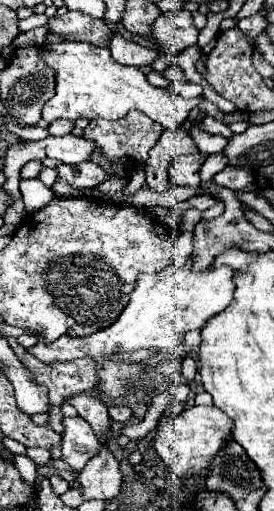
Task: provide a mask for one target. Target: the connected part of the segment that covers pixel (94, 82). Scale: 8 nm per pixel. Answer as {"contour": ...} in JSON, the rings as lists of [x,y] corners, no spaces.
{"contour":[[[60,43],[46,45],[42,53],[46,65],[56,71],[56,95],[44,105],[42,119],[110,119],[118,121],[128,115],[128,111],[136,109],[148,115],[152,121],[164,125],[166,129],[178,129],[182,121],[188,117],[190,109],[194,109],[204,97],[180,99],[170,89],[152,87],[146,81],[146,75],[138,67],[126,67],[112,59],[106,47],[94,47],[90,43]]]}

